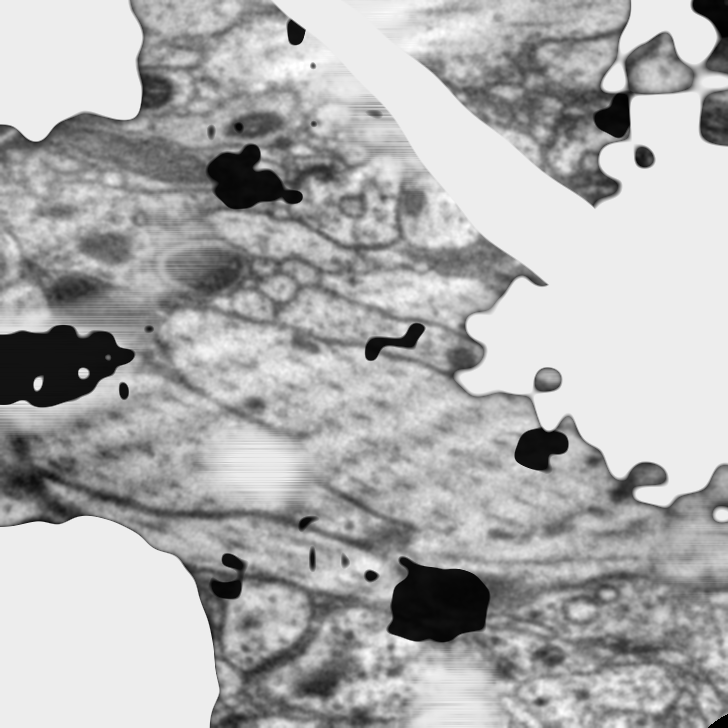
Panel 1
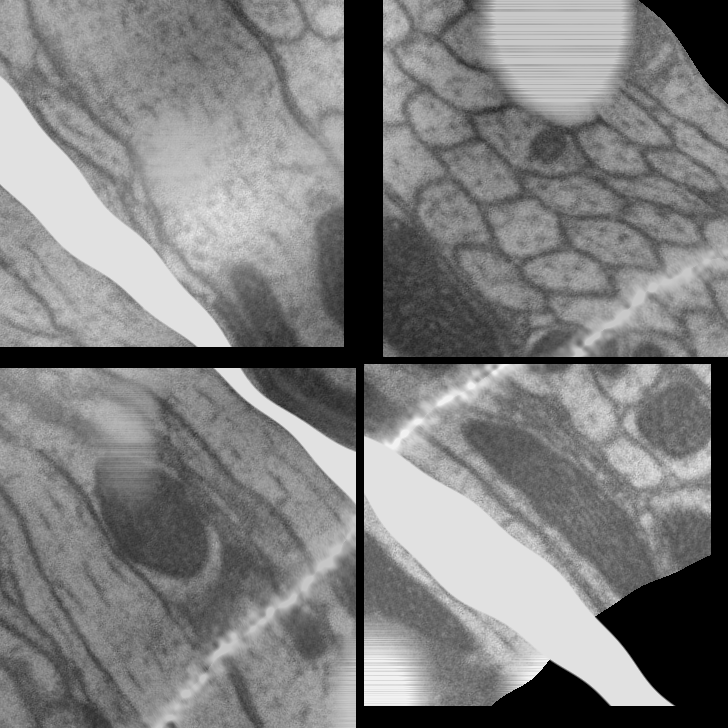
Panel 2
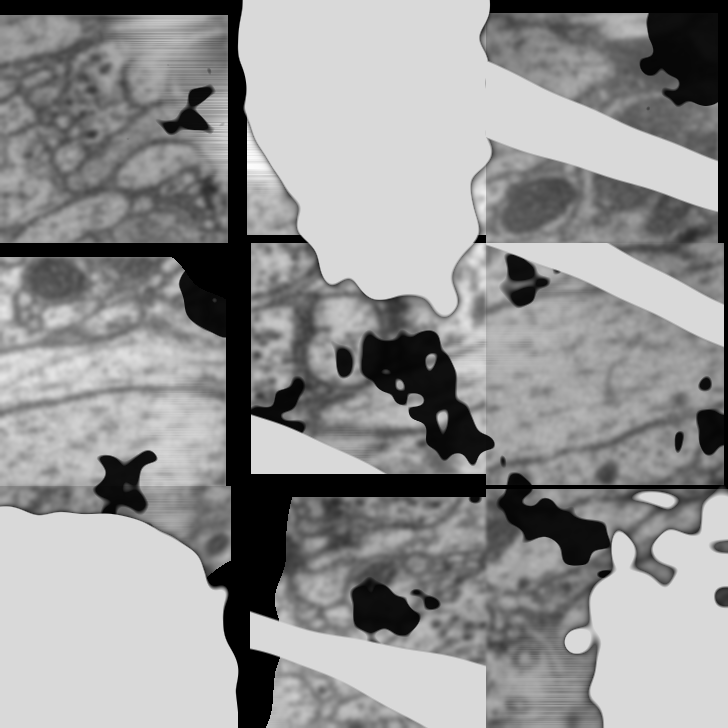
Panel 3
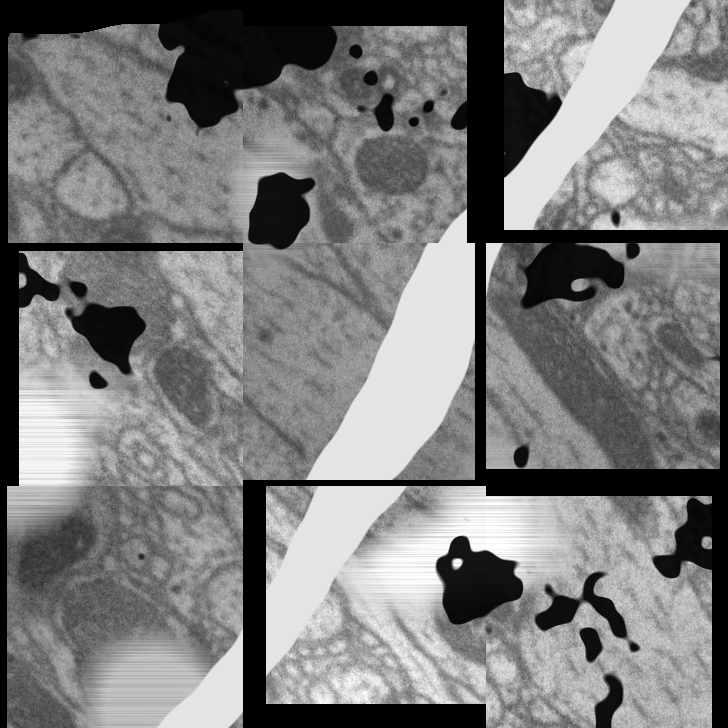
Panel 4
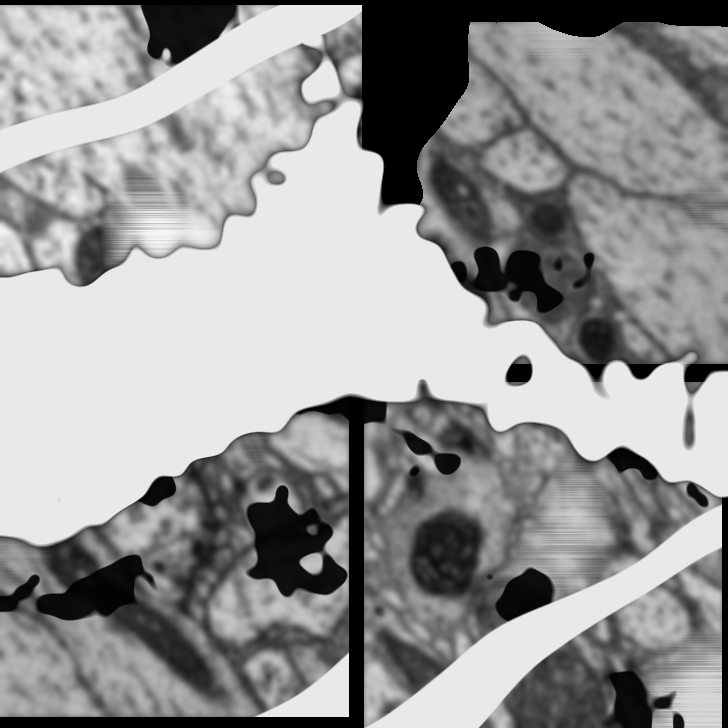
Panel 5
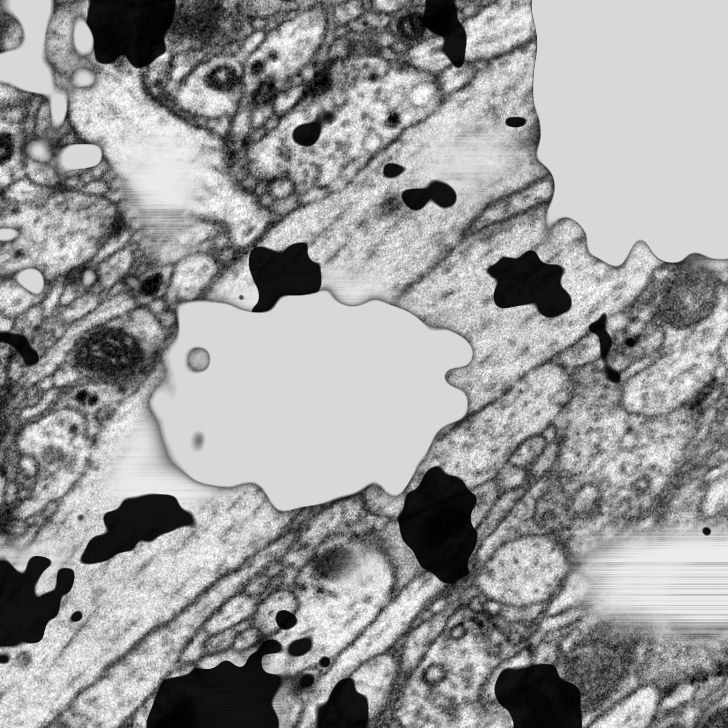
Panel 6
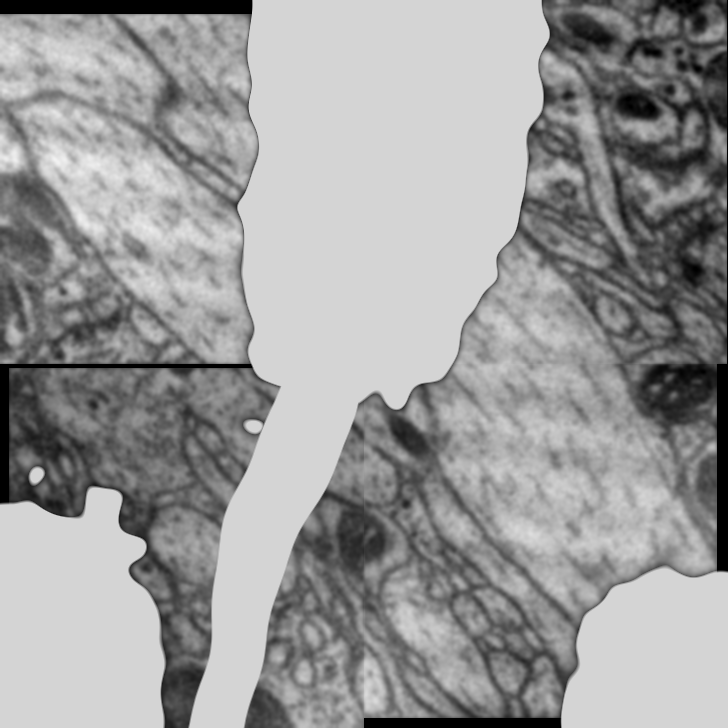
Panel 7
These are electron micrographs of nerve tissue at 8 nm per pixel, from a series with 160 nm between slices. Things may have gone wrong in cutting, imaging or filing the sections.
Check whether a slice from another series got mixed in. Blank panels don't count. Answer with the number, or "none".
2

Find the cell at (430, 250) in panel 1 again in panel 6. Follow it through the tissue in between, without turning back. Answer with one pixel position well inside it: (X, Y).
(528, 570)

